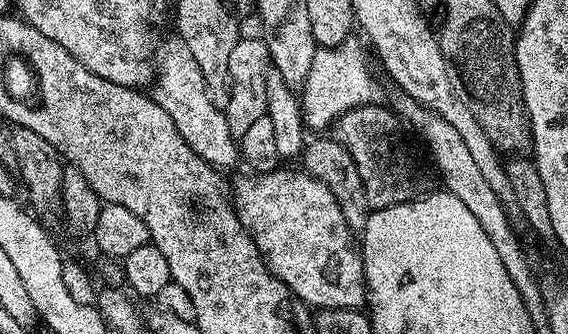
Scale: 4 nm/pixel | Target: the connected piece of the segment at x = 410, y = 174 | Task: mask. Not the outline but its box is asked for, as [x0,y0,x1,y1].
[332,103,420,210]

